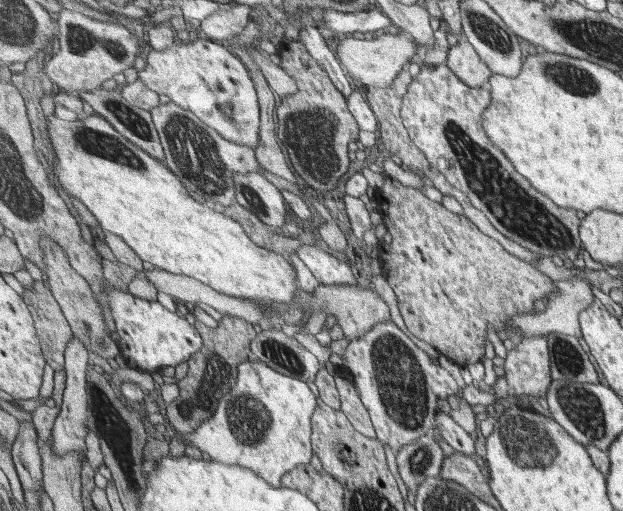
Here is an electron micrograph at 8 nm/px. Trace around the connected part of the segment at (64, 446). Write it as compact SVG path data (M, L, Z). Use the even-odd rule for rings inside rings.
M76 337L70 341L68 351L66 351L67 367L67 388L64 392L64 401L61 413L55 421L54 430L54 449L60 455L72 453L72 451L86 451L88 448L88 432L90 432L90 419L88 415L88 367L90 367L90 351L82 339Z

